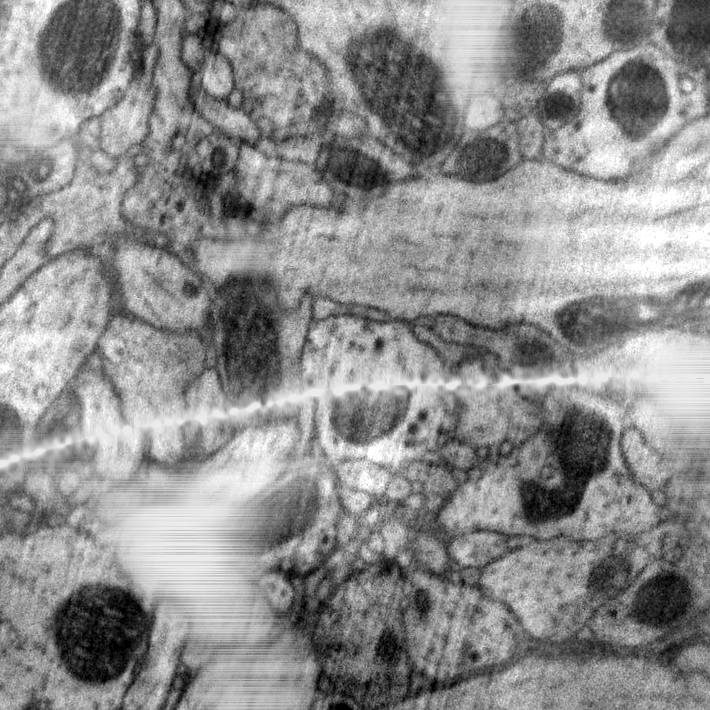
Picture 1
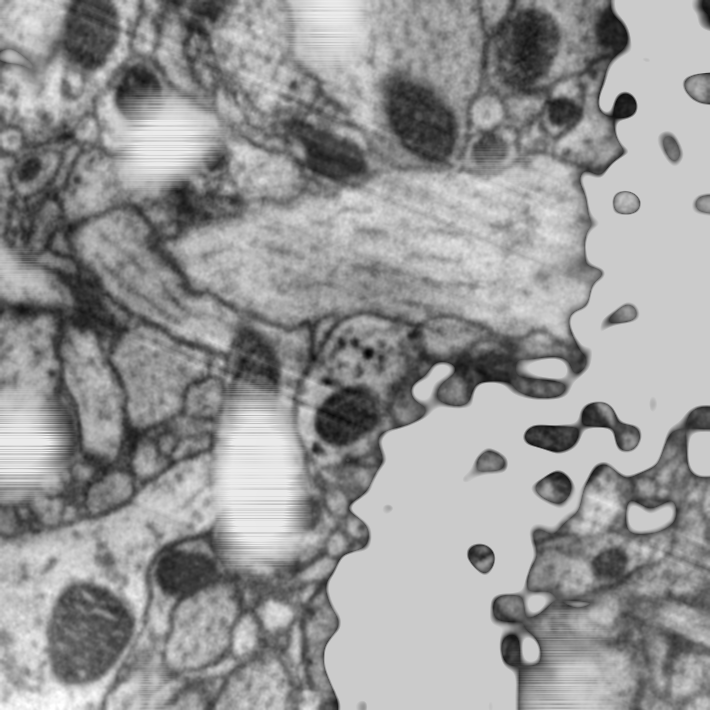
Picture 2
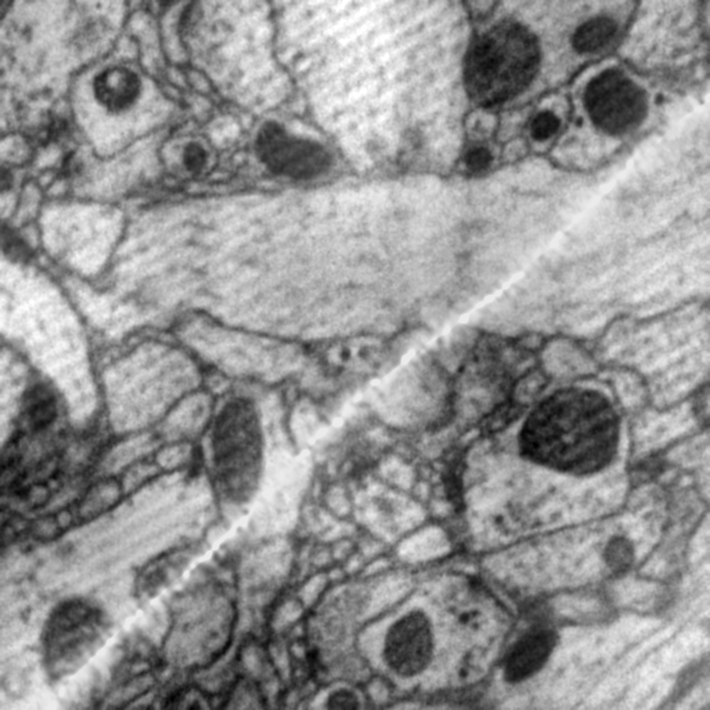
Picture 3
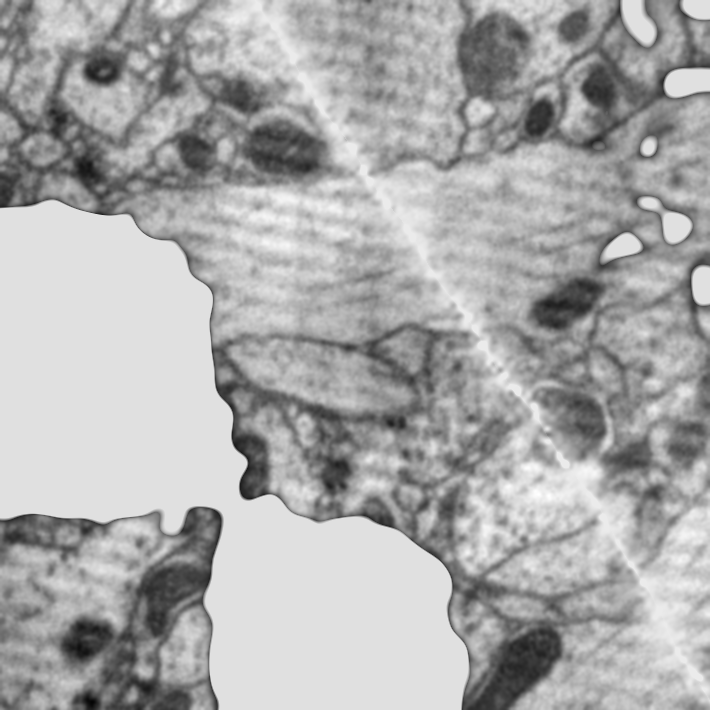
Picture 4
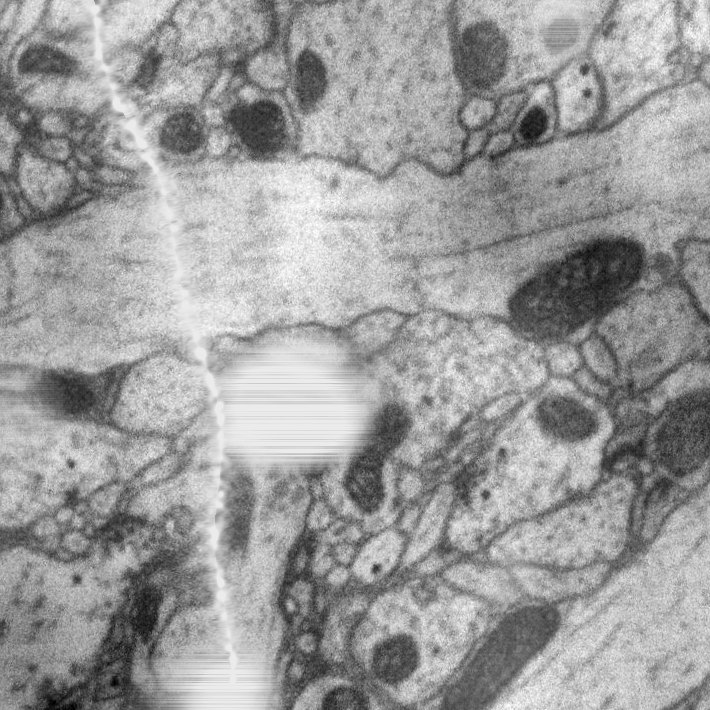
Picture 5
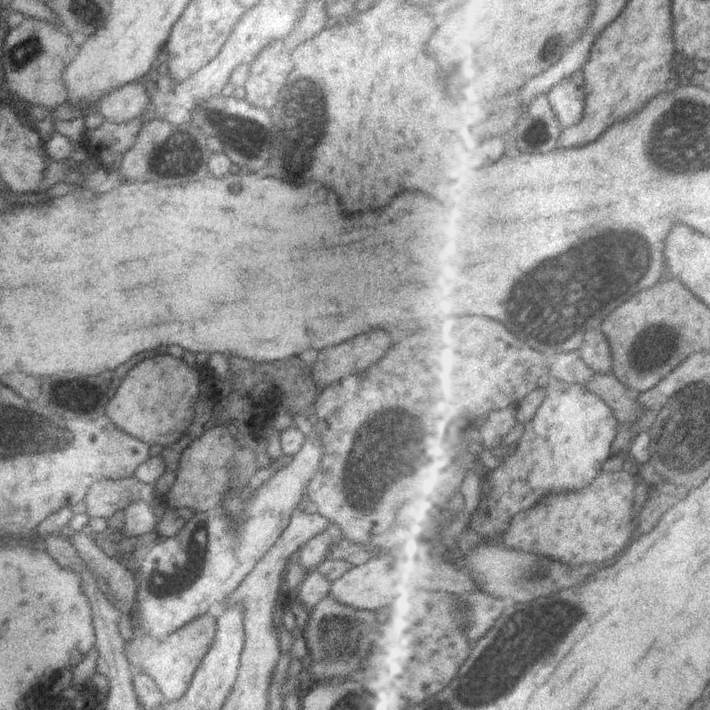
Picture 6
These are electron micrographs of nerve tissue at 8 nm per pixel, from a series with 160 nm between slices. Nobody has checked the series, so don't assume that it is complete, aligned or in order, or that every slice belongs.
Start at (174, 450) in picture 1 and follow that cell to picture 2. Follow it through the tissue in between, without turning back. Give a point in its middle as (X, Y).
(146, 460)

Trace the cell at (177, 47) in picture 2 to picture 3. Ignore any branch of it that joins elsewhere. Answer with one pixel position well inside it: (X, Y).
(145, 27)

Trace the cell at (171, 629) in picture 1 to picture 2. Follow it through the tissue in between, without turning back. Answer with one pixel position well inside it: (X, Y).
(123, 709)

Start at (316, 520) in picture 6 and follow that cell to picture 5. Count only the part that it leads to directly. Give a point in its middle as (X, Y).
(260, 497)

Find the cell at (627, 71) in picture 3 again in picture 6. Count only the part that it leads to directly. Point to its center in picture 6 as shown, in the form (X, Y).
(567, 100)

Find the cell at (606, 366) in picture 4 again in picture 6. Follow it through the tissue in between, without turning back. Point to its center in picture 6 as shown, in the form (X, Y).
(595, 351)

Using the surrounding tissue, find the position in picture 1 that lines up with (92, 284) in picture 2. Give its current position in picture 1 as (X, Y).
(83, 285)

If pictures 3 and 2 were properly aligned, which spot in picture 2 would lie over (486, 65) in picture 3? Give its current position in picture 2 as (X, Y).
(493, 58)

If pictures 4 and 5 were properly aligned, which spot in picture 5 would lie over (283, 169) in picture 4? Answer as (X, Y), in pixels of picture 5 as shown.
(276, 151)

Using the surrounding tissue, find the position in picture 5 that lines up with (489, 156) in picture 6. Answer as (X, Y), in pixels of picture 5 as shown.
(489, 155)

